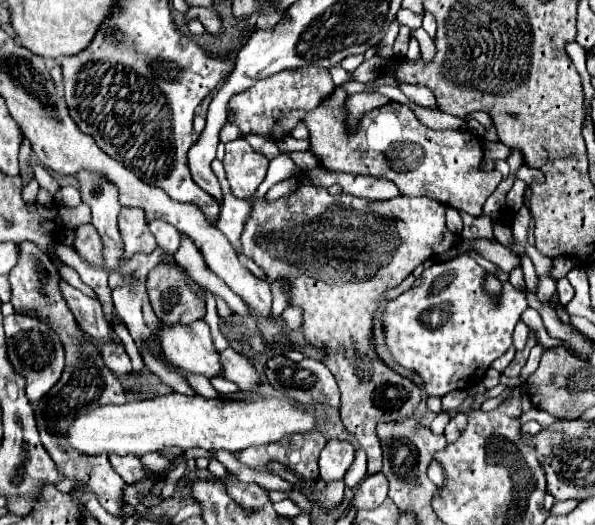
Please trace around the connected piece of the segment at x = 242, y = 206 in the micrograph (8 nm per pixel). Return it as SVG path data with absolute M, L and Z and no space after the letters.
M213 160L213 172L219 178L221 188L223 188L223 204L221 204L221 210L219 216L217 216L215 226L233 242L235 248L241 248L241 244L239 244L241 228L243 228L243 224L245 224L245 220L247 220L249 212L251 212L251 201L233 196L233 192L229 188L229 182L225 178L225 170L223 170L221 160Z

